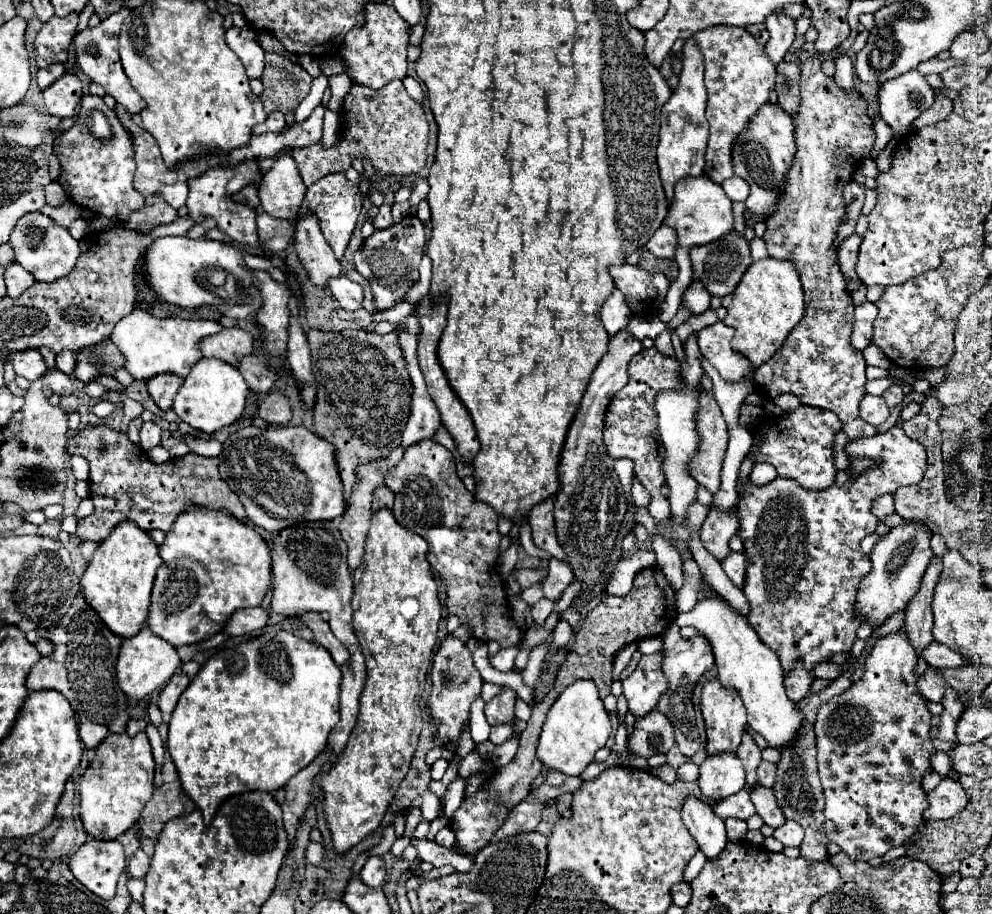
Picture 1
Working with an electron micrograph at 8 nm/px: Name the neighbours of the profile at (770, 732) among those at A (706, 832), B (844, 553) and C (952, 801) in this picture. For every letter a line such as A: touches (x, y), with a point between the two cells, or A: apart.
A: apart
B: touches (766, 645)
C: apart

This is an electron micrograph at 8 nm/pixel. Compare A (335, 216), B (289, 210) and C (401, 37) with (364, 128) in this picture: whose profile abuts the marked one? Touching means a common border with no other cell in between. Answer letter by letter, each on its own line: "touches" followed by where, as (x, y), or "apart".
A: touches (325, 175)
B: touches (298, 170)
C: touches (377, 88)

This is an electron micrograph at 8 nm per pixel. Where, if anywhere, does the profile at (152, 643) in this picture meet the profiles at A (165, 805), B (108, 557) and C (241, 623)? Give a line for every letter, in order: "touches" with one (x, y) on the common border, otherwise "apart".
A: apart
B: touches (136, 633)
C: apart

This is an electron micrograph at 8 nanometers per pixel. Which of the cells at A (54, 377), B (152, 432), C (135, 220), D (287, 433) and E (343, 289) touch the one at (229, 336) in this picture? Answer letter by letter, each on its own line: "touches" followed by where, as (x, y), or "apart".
A: apart
B: apart
C: apart
D: apart
E: apart

